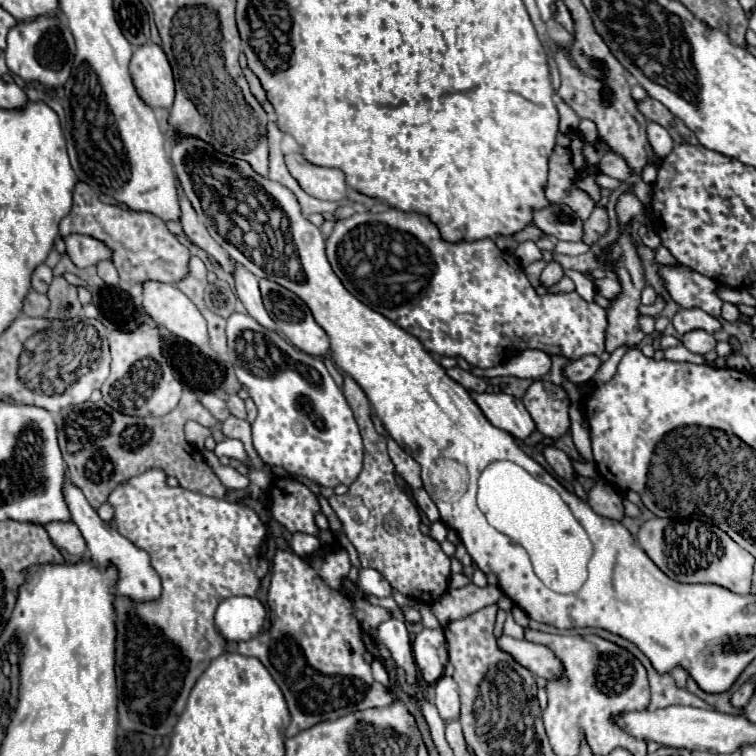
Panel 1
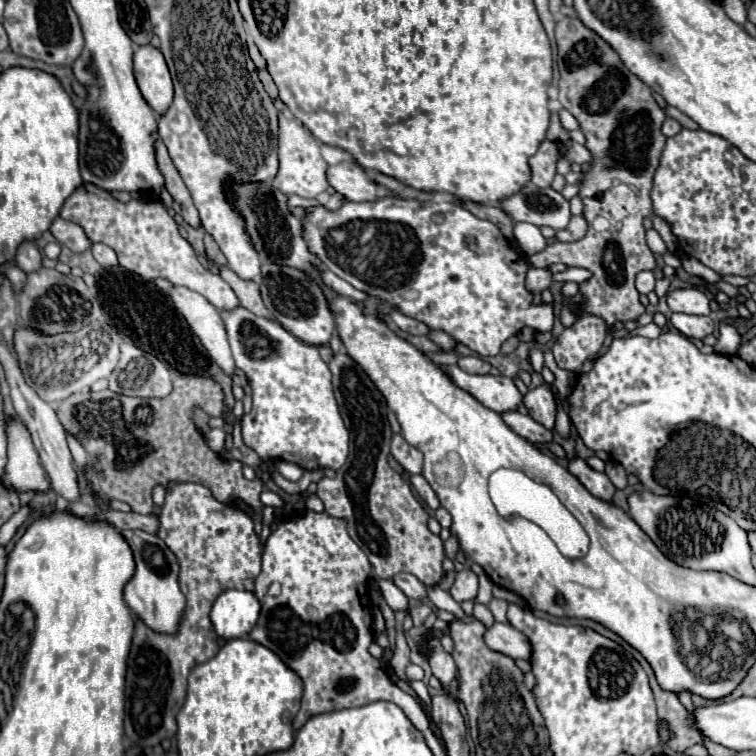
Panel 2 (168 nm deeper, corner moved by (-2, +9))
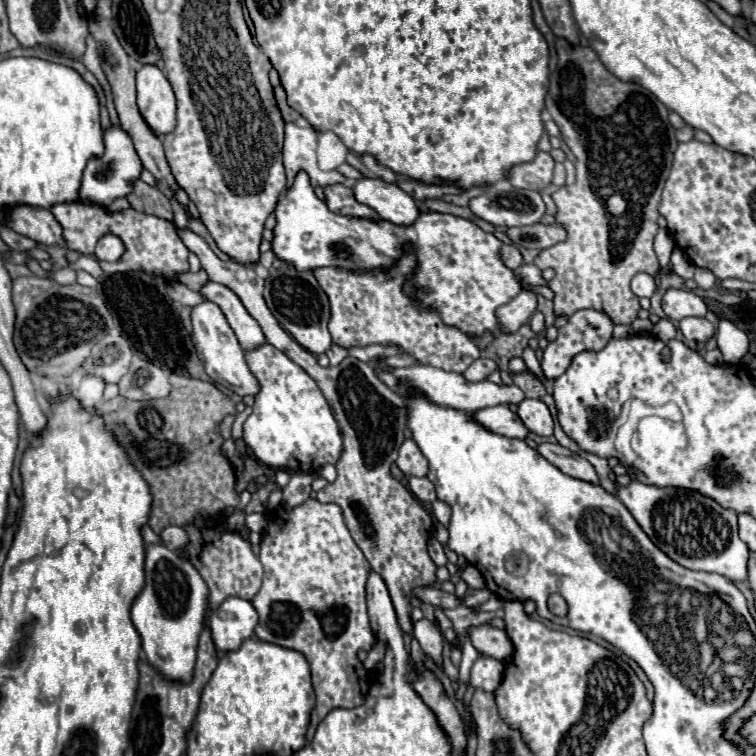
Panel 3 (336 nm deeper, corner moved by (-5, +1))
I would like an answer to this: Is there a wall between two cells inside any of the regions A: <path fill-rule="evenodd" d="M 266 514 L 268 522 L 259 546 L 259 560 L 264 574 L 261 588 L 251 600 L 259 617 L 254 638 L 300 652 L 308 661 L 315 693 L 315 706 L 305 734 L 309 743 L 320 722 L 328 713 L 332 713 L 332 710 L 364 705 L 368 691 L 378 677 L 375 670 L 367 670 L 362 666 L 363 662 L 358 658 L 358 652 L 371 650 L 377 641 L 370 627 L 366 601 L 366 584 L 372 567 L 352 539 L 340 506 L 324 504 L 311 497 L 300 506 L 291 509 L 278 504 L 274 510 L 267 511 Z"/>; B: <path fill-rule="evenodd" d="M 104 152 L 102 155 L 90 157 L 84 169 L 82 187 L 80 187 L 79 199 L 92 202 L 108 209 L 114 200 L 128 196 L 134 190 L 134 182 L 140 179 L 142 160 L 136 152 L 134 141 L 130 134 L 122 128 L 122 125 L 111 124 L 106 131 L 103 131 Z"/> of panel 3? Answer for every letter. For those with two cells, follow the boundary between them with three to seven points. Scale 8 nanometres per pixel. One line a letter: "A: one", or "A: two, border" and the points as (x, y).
A: one
B: one

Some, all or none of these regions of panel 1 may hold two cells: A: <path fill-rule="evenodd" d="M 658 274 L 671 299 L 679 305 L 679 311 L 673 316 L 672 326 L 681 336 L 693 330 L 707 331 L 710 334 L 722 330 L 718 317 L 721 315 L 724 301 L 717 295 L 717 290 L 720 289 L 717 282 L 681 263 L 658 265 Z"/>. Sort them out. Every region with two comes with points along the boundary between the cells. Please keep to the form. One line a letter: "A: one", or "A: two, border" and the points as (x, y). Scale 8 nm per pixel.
A: two, border (679, 308), (699, 307), (717, 318)

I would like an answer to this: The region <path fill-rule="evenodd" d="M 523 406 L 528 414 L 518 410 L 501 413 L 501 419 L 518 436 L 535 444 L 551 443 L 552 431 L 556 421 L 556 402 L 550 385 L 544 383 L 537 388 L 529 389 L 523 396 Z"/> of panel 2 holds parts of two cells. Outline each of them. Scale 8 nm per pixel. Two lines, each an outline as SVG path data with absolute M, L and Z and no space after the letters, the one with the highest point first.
M544 383L532 390L529 389L529 392L523 396L522 403L533 420L539 422L547 430L554 430L556 402L550 385Z
M518 410L501 413L501 419L511 430L514 430L518 436L535 444L536 442L551 443L552 431L547 430L528 414L522 414Z

